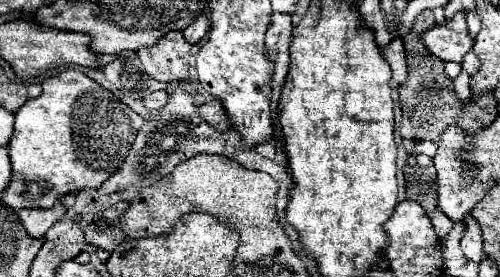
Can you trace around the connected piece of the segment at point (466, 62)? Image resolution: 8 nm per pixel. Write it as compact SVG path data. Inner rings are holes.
M469 51L469 53L463 57L463 63L461 63L461 65L463 65L463 69L465 69L469 75L475 75L475 73L479 71L479 65L481 65L481 63L479 63L477 55L475 55L473 51Z

